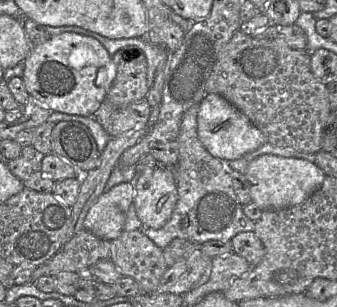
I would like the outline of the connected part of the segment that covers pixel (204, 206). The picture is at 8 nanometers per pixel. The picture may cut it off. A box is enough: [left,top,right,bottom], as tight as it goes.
[124,104,255,249]

